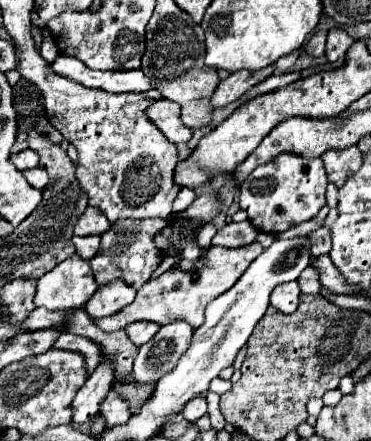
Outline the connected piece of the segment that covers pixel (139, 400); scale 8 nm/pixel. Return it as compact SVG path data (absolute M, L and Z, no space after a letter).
M113 383L113 391L117 393L117 395L121 395L127 403L129 403L129 409L131 409L131 413L137 413L137 411L141 411L141 407L143 407L143 403L153 395L153 387L149 387L149 385L145 385L145 387L141 387L141 385L137 385L137 383L127 383L127 385L121 385L121 383Z

